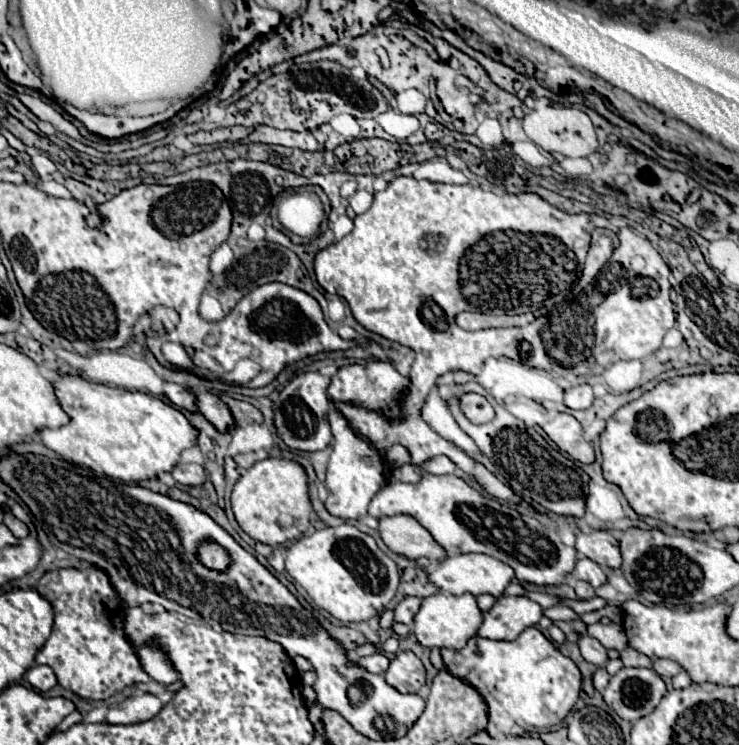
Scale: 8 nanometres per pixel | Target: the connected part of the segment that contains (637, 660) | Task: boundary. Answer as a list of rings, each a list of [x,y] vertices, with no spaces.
[[[625,646],[621,650],[621,660],[623,660],[625,666],[645,666],[645,668],[651,668],[651,660],[645,654],[641,654],[635,648],[631,648],[631,646]]]

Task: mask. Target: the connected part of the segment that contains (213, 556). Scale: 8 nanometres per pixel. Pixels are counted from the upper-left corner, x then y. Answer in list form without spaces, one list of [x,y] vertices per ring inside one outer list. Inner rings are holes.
[[[201,540],[197,544],[197,560],[205,568],[215,572],[227,572],[231,566],[231,556],[227,554],[227,550],[211,540]]]

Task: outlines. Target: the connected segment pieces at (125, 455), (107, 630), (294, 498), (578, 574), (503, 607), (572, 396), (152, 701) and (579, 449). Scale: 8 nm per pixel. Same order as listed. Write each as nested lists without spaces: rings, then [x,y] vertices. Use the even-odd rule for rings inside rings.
[[[59,374],[53,392],[69,416],[69,424],[61,428],[41,428],[41,442],[61,458],[87,466],[97,474],[105,474],[121,482],[139,482],[153,478],[163,470],[171,470],[183,448],[195,444],[197,430],[187,422],[183,412],[149,394],[121,390],[97,382],[87,382],[79,374]]]
[[[93,566],[85,570],[51,570],[41,576],[37,590],[53,604],[55,624],[49,640],[37,652],[35,662],[51,666],[63,688],[85,700],[107,700],[131,684],[149,682],[123,632],[125,606],[121,606],[105,572]]]
[[[281,458],[261,460],[253,464],[249,470],[245,470],[237,480],[231,492],[231,506],[239,526],[253,540],[271,546],[293,540],[309,528],[311,500],[307,488],[307,474],[297,462],[291,460]]]
[[[581,558],[573,570],[573,576],[577,580],[585,580],[589,582],[593,588],[599,588],[603,584],[607,584],[607,574],[601,570],[601,566],[589,558]]]
[[[525,596],[497,598],[491,610],[483,612],[479,636],[491,640],[515,640],[525,628],[537,626],[543,610]]]
[[[581,384],[581,386],[575,386],[575,388],[569,388],[565,390],[565,406],[569,408],[575,408],[575,410],[585,410],[593,404],[593,390],[589,384]]]
[[[139,694],[133,698],[127,698],[119,702],[117,706],[111,706],[105,722],[107,724],[137,724],[153,718],[163,708],[161,700],[153,694]]]
[[[559,414],[555,420],[545,424],[547,436],[559,446],[561,452],[567,452],[579,462],[595,462],[593,444],[583,438],[581,424],[571,414]]]

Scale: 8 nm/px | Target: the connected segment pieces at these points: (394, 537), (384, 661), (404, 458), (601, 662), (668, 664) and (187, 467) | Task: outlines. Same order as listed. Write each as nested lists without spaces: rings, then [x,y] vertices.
[[[395,514],[379,518],[379,534],[393,552],[405,558],[441,560],[447,554],[413,516]]]
[[[371,654],[367,658],[357,658],[357,662],[359,662],[359,666],[365,666],[373,674],[381,674],[381,672],[385,672],[389,668],[391,660],[387,656],[383,656],[383,654]]]
[[[395,444],[385,452],[385,462],[387,462],[389,468],[399,468],[403,464],[411,464],[411,454],[405,446]]]
[[[581,632],[579,634],[579,642],[577,642],[579,650],[581,650],[581,656],[595,664],[595,666],[605,666],[605,662],[609,660],[607,658],[607,650],[601,646],[601,642],[597,642],[595,638],[591,638],[587,632]]]
[[[657,658],[653,660],[653,670],[659,674],[659,676],[675,676],[677,672],[681,672],[681,666],[677,666],[677,662],[673,660],[667,660],[667,658]]]
[[[177,464],[171,474],[179,484],[187,486],[199,486],[205,482],[205,468],[201,464]]]

